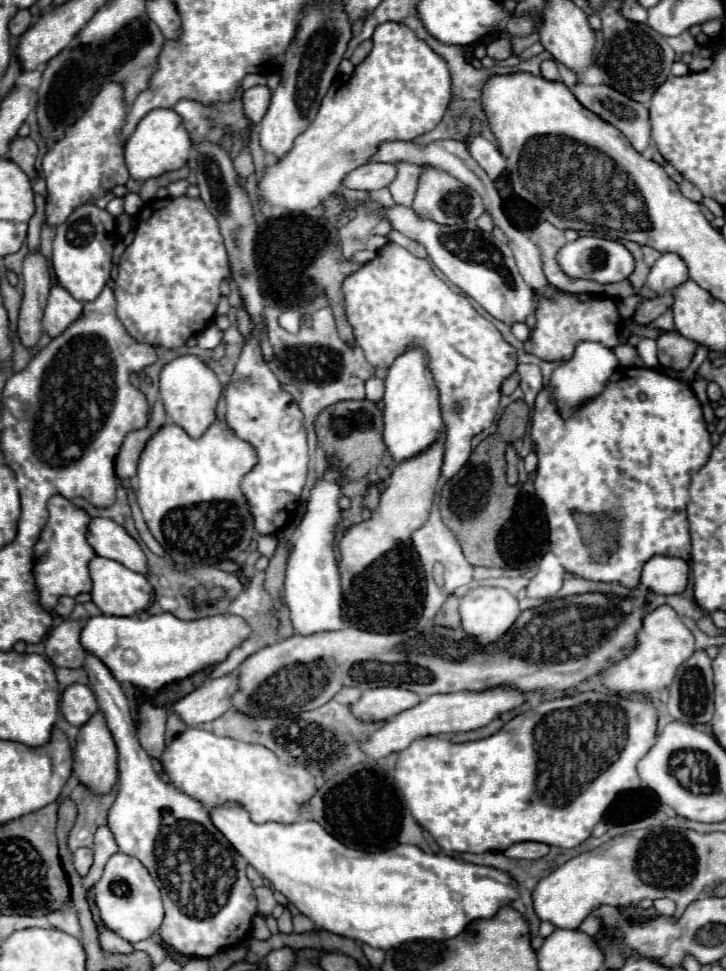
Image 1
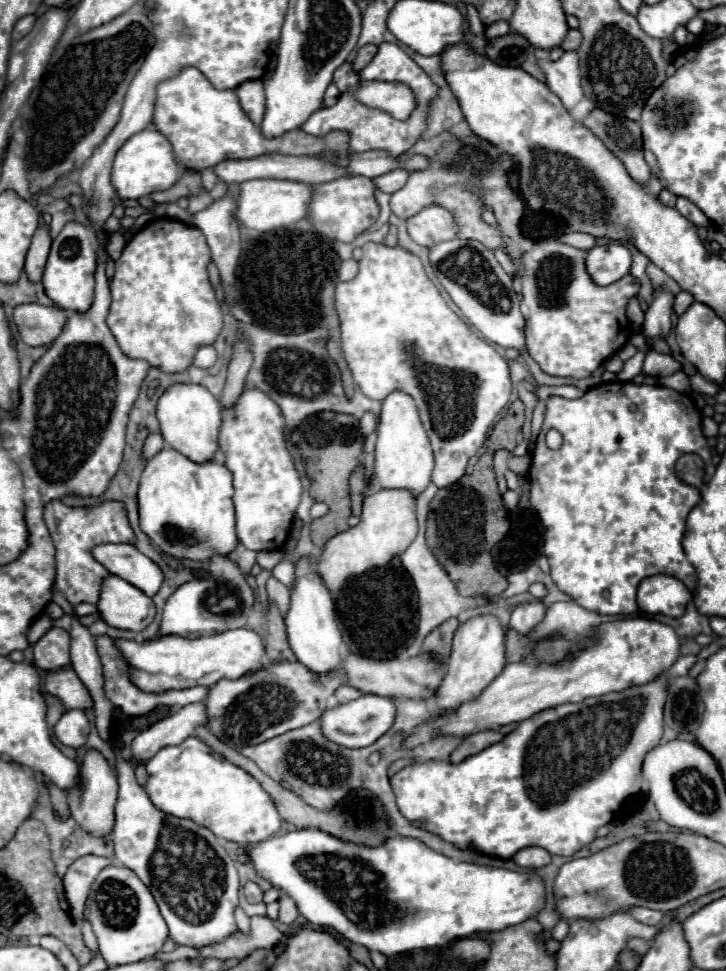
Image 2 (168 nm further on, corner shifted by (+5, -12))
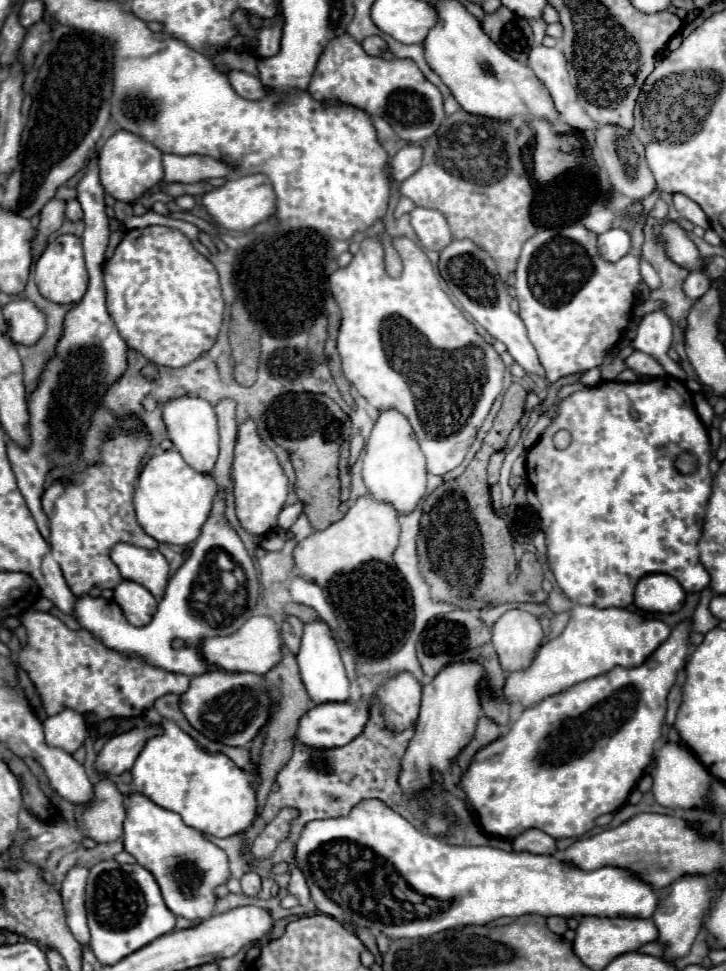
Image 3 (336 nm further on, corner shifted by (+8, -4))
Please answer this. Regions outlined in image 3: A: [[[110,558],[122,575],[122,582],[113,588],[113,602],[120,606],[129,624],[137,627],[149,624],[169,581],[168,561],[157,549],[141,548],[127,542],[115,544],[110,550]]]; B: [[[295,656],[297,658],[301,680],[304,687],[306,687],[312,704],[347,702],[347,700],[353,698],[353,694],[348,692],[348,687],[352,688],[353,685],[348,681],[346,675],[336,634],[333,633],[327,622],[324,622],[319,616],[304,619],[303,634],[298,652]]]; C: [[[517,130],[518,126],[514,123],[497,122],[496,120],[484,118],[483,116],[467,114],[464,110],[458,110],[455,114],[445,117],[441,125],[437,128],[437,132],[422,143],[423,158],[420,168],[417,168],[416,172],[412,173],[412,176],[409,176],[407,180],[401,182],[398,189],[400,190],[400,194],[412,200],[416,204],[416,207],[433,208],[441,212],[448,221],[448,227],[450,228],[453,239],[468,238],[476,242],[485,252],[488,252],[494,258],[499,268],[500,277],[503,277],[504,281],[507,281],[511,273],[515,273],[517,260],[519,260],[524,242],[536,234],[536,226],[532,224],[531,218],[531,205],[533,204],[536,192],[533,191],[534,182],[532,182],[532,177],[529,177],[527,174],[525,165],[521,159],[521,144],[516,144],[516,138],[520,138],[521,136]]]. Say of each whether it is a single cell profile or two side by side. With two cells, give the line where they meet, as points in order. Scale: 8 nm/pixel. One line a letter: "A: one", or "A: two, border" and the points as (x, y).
A: two, border (122, 579), (132, 579), (140, 583), (158, 601)
B: one
C: one

